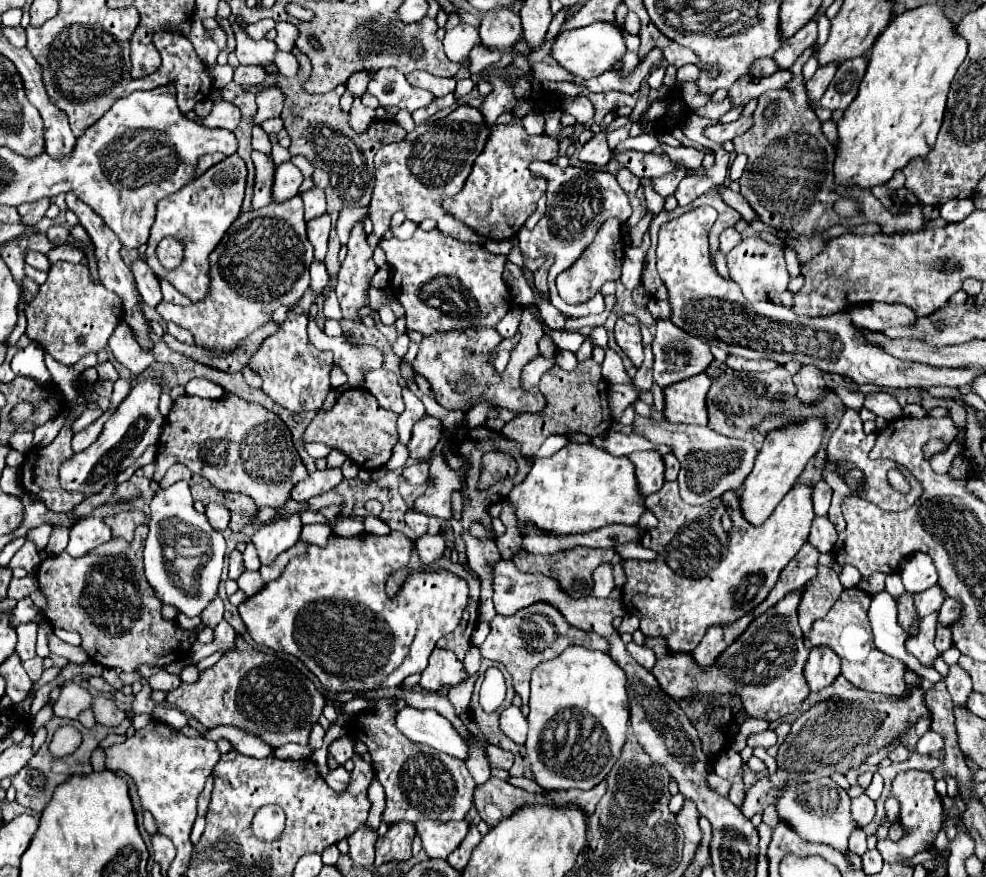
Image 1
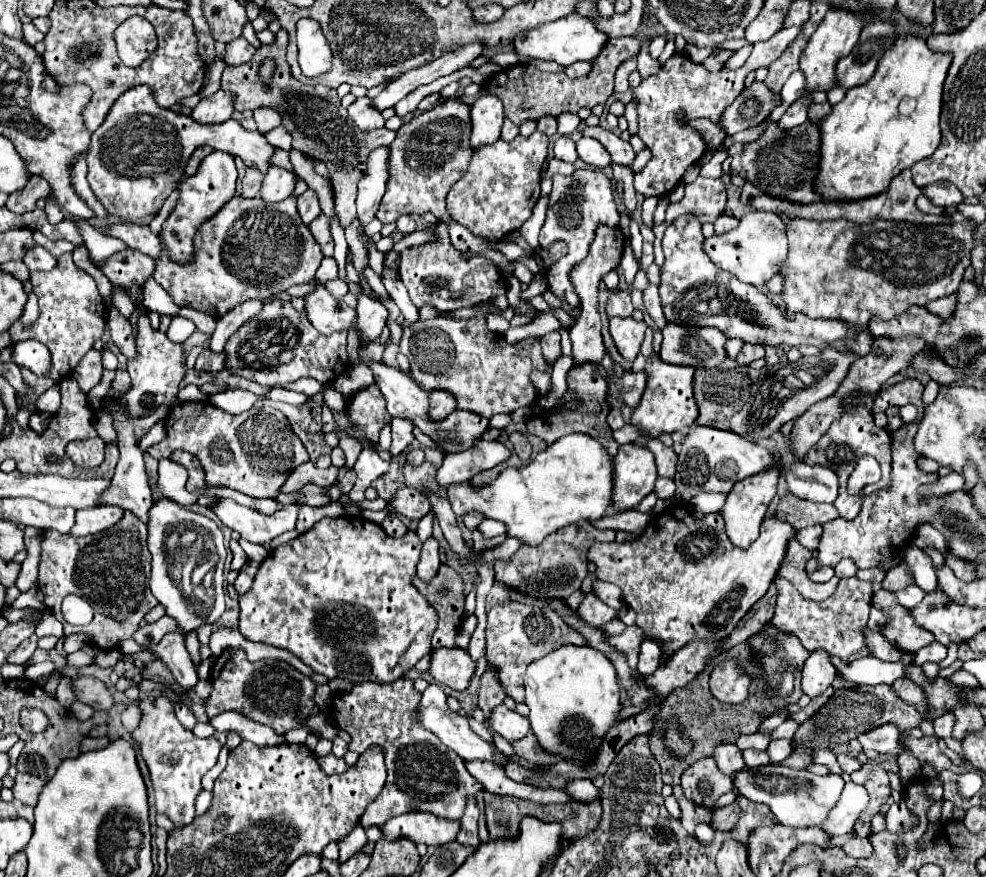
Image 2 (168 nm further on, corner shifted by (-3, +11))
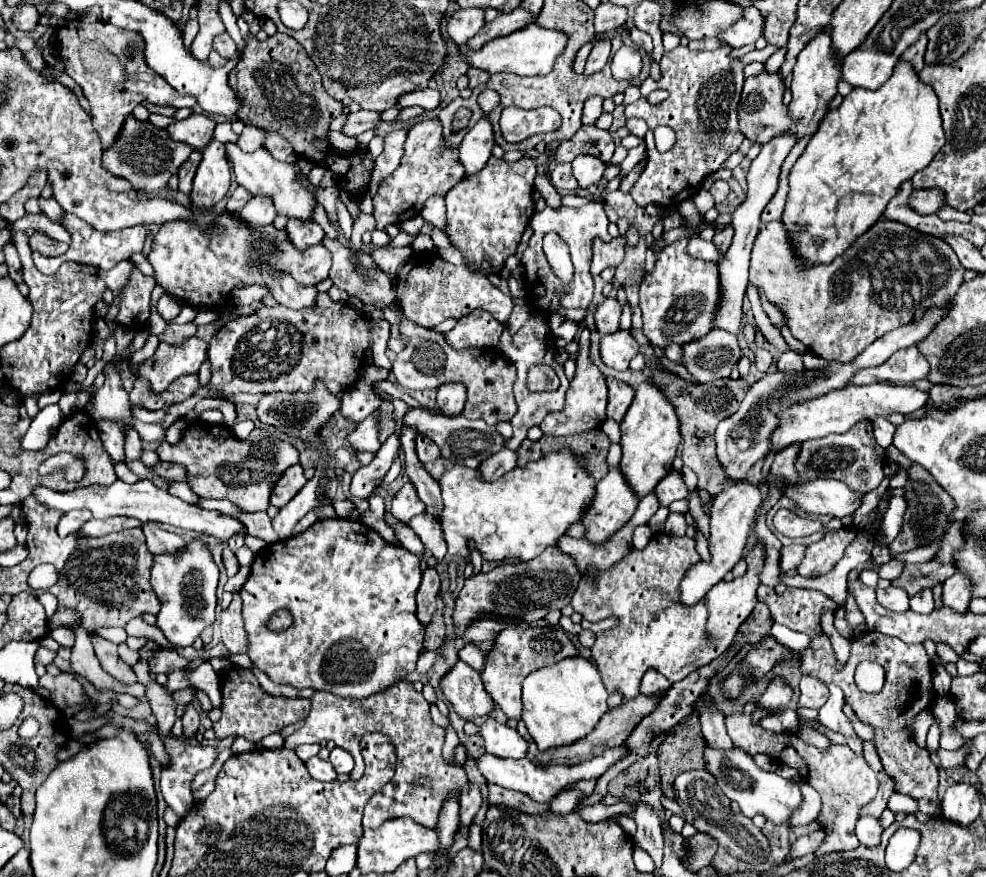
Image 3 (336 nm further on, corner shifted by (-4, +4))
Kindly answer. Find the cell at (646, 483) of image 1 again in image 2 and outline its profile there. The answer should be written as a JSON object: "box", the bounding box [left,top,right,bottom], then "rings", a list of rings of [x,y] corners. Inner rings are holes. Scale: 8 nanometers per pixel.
{"box":[614,443,658,511],"rings":[[[626,443],[614,457],[614,509],[624,511],[636,507],[654,491],[658,469],[648,447]]]}

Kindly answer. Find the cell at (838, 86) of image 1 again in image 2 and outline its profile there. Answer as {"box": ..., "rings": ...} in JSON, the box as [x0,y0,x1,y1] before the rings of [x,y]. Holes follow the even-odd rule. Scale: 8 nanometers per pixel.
{"box":[834,21,896,89],"rings":[[[880,21],[866,25],[854,51],[836,65],[834,85],[852,89],[856,85],[866,83],[874,75],[880,57],[892,45],[894,37],[896,31],[890,23]]]}

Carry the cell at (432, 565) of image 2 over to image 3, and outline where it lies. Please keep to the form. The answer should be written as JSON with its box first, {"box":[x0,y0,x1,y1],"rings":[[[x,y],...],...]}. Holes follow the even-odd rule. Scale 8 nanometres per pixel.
{"box":[417,568,439,628],"rings":[[[427,568],[417,590],[417,620],[423,628],[429,626],[431,614],[435,612],[435,598],[439,592],[439,574],[433,568]]]}

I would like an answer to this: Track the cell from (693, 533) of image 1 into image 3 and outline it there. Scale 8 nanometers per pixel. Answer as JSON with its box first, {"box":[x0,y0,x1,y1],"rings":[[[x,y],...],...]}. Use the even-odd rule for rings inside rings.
{"box":[571,534,763,702],"rings":[[[655,534],[643,550],[631,550],[611,570],[599,574],[595,588],[587,578],[581,580],[581,584],[575,590],[575,596],[571,598],[571,608],[575,612],[579,612],[585,620],[599,622],[599,620],[605,620],[611,616],[615,616],[619,620],[617,628],[601,632],[597,636],[597,642],[591,648],[591,660],[595,662],[609,694],[619,692],[623,696],[623,702],[639,696],[641,678],[647,670],[657,670],[659,674],[665,674],[665,678],[669,678],[671,682],[679,682],[693,670],[707,666],[709,662],[719,658],[731,646],[739,626],[743,624],[743,620],[751,614],[751,610],[757,604],[755,590],[759,586],[759,570],[763,566],[763,548],[755,546],[747,554],[749,568],[747,568],[745,576],[735,578],[733,582],[719,582],[717,586],[713,586],[707,592],[707,596],[697,606],[691,606],[691,608],[679,606],[679,578],[683,578],[683,574],[699,560],[701,558],[695,550],[693,538]]]}

